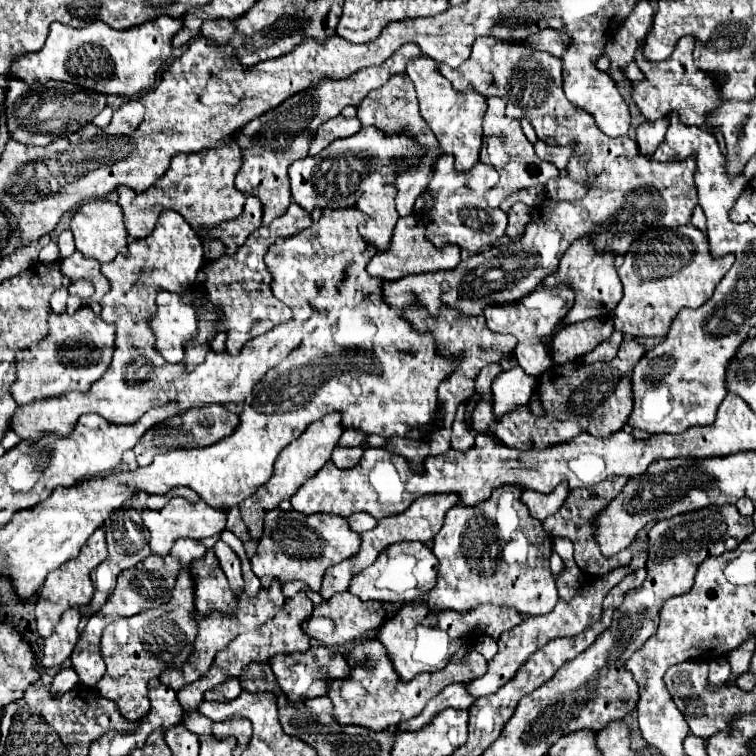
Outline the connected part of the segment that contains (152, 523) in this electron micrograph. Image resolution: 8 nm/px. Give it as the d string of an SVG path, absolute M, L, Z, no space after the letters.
M183 497L171 499L171 501L165 505L165 509L161 509L161 511L151 511L151 509L147 509L141 517L143 517L145 527L151 531L149 545L151 545L153 553L157 553L157 555L167 555L169 549L173 547L173 543L175 543L179 537L205 539L205 537L219 535L219 533L225 529L225 523L227 523L225 511L213 509L213 507L205 505L201 499L199 499L199 503L191 503L191 501L183 499Z

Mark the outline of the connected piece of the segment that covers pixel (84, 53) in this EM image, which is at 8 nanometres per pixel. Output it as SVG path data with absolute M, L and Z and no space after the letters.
M161 15L161 19L153 23L143 23L141 27L131 27L125 31L111 29L101 21L93 21L81 29L53 23L43 49L17 57L9 75L23 79L27 85L33 81L45 83L47 79L57 79L97 93L131 99L149 89L155 83L157 71L173 59L171 39L179 27L181 21L169 19L167 15Z

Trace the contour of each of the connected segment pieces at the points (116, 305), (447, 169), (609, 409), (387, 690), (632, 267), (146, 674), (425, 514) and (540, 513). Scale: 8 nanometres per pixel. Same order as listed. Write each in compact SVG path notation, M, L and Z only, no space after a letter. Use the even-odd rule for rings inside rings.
M165 211L151 235L129 243L127 257L117 255L115 261L103 263L101 271L109 279L111 289L101 299L101 317L107 317L107 323L113 323L119 335L109 371L105 371L105 375L93 383L87 393L73 391L55 399L43 399L27 407L17 407L11 419L11 429L15 429L21 439L37 441L43 431L67 435L85 413L97 413L115 425L131 425L137 423L145 411L165 405L167 401L177 401L181 409L201 407L207 403L244 402L259 379L301 343L303 325L295 319L279 323L273 331L249 339L239 355L229 355L227 351L207 351L205 361L193 371L187 371L183 363L165 363L153 345L153 329L149 327L149 317L157 311L155 297L159 291L187 293L189 287L193 287L203 261L201 239L193 233L189 223L179 213Z
M441 155L435 167L435 175L427 187L435 197L435 205L429 209L429 213L425 213L427 239L437 247L455 243L471 253L489 249L497 239L505 235L507 229L507 215L501 209L491 209L485 201L485 191L491 189L497 181L499 181L499 173L491 165L477 163L471 171L455 173L453 157ZM453 213L457 213L457 221L461 221L461 225L453 225Z
M625 339L613 361L589 363L589 365L565 363L565 365L549 367L549 371L545 371L537 379L537 387L535 387L535 393L551 393L547 397L541 397L541 405L545 407L545 415L541 417L529 411L529 403L505 413L503 417L497 417L493 413L491 383L503 369L499 363L491 363L489 367L483 367L475 379L473 395L479 397L479 401L475 401L475 407L469 411L469 401L461 401L457 407L451 447L457 451L469 451L473 447L475 435L479 433L489 433L513 449L531 449L531 447L545 449L549 445L575 439L583 431L589 431L597 437L609 437L613 431L623 429L629 419L629 413L633 409L633 399L629 393L631 371L643 353L645 349L635 339ZM467 417L473 417L469 425L467 425Z
M367 639L359 643L349 655L347 661L351 663L351 677L337 679L331 683L331 689L327 697L333 701L333 715L339 723L357 723L373 731L385 731L401 721L417 717L429 699L433 699L439 691L443 691L447 685L453 683L469 683L487 671L487 661L483 655L479 655L471 645L461 649L453 655L453 659L447 663L445 669L437 673L421 673L413 677L407 683L401 683L399 677L393 671L393 665L375 639Z
M681 225L677 229L659 227L659 229L649 229L641 235L643 237L637 237L633 241L627 255L623 257L621 267L617 269L623 283L623 299L619 301L613 313L615 329L629 337L665 337L671 319L677 315L681 307L701 307L713 295L717 283L733 265L733 255L729 255L727 259L725 257L713 259L709 255L707 235L695 229L693 225Z
M189 569L181 571L177 577L177 585L173 589L173 597L169 603L141 611L129 619L117 619L107 625L101 637L101 653L107 665L107 673L97 683L97 691L115 701L121 715L127 721L141 719L147 711L147 683L159 677L167 669L181 669L189 655L191 647L197 639L199 623L195 617L195 579Z
M425 495L405 513L389 517L389 537L407 537L405 541L429 543L443 525L449 507L461 505L457 495Z
M559 485L557 491L553 491L553 493L549 493L549 495L541 495L541 493L537 493L537 491L523 491L521 501L529 507L529 513L531 513L535 519L543 521L545 517L553 515L553 513L563 505L567 493L569 493L567 485Z

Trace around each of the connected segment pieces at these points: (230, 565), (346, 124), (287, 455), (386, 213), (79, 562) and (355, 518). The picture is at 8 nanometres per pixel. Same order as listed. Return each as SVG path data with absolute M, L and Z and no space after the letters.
M217 541L213 549L215 549L215 555L217 555L217 559L219 559L219 565L221 565L223 573L225 573L227 579L229 579L231 589L233 589L235 595L239 597L239 595L243 593L244 588L244 579L243 575L241 575L241 561L239 561L239 557L237 557L237 555L233 553L233 549L231 549L229 545L225 545L223 541Z
M337 115L337 117L325 121L325 123L317 129L317 133L313 135L309 155L317 155L317 153L323 151L329 143L333 143L335 139L355 135L359 129L361 129L361 123L359 123L357 117L347 119L347 117L343 117L343 115Z
M327 415L327 417L319 419L317 423L311 423L305 429L305 433L301 433L299 439L289 443L289 447L285 447L285 451L281 451L281 455L277 459L279 459L279 475L283 481L283 497L293 495L297 491L297 487L301 487L301 483L305 483L305 479L313 477L329 461L331 451L337 445L341 433L343 433L341 415Z
M389 183L365 191L357 201L357 209L367 215L367 221L359 227L359 235L367 245L373 245L379 253L389 247L395 223L399 221L399 213L395 209L395 195L397 189L393 183Z
M97 529L87 543L81 547L77 559L71 559L69 563L63 563L61 567L53 569L45 583L43 589L39 591L39 599L37 599L37 631L43 639L47 639L53 631L53 627L59 623L61 615L71 609L71 607L83 607L91 603L93 597L93 581L91 581L91 571L103 563L103 559L107 557L107 543L105 543L105 531Z
M365 511L353 513L353 515L349 517L349 525L351 525L351 529L357 531L357 533L363 533L363 531L373 529L375 523L377 523L377 519L373 519L373 515L369 515L369 513L365 513Z

